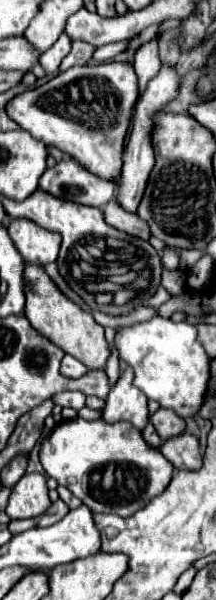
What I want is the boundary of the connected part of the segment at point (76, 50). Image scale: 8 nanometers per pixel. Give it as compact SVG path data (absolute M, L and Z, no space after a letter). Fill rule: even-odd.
M73 41L71 53L61 61L59 71L67 71L67 69L69 69L69 67L73 67L73 65L85 65L85 63L91 59L93 51L95 51L95 47L93 47L93 45L85 43L85 41Z

